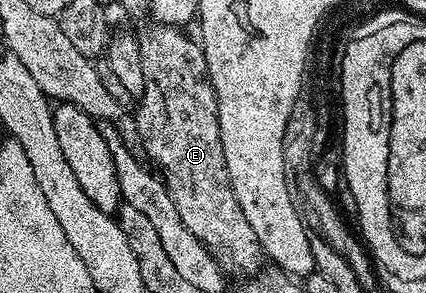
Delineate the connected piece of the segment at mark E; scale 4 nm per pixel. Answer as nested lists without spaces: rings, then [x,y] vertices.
[[[149,21],[142,31],[136,32],[139,57],[143,63],[143,93],[135,107],[137,138],[140,146],[145,146],[146,153],[153,158],[152,166],[159,172],[171,201],[175,201],[183,225],[187,225],[197,240],[213,252],[226,272],[253,277],[260,270],[261,259],[263,263],[263,252],[255,237],[255,229],[251,229],[247,217],[243,217],[243,209],[239,209],[239,201],[235,201],[235,189],[231,189],[219,133],[217,95],[209,80],[205,50],[194,36],[192,39],[181,30],[180,26],[168,27],[165,23]]]

